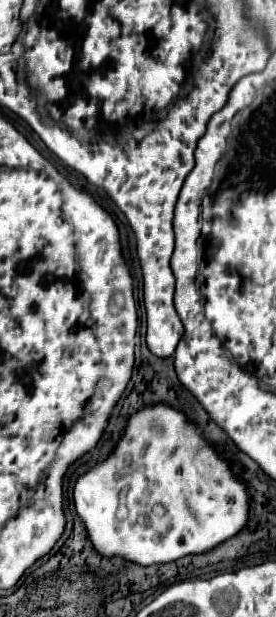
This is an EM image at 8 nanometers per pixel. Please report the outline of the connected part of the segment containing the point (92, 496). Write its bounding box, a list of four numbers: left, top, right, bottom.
[74,404,248,566]

